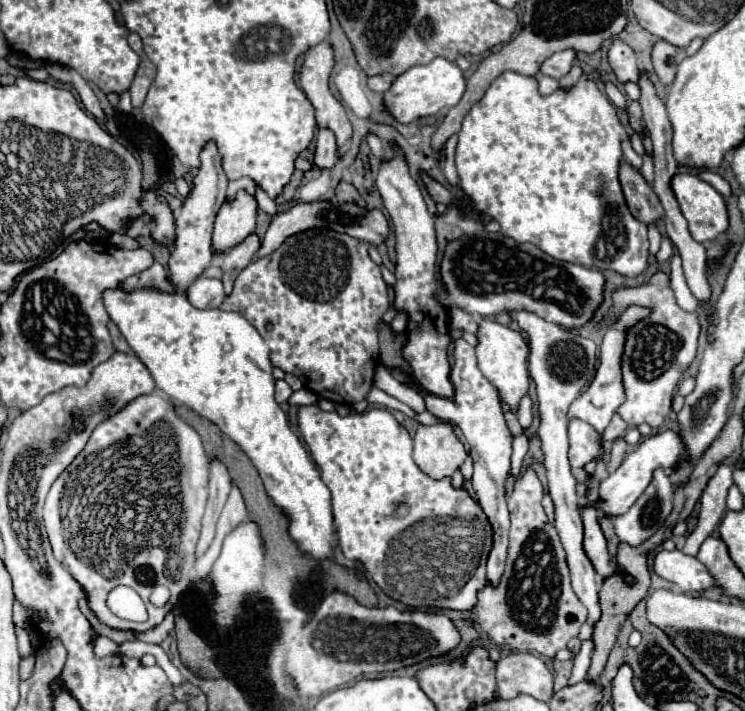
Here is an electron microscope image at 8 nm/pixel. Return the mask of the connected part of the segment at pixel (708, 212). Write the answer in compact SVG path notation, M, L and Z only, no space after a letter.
M676 174L672 178L672 190L696 242L708 242L726 232L728 214L724 198L708 182L696 174Z

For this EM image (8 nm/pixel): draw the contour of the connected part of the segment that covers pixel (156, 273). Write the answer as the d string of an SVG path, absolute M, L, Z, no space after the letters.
M154 262L148 270L142 270L136 276L130 276L124 284L124 290L134 290L134 288L156 288L162 292L174 292L174 284L168 278L166 268L160 262Z

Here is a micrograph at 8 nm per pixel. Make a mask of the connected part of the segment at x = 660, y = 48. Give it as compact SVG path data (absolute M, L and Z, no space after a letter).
M664 40L656 42L654 50L652 50L652 64L654 64L654 70L660 78L662 84L672 84L674 78L676 78L676 70L678 70L678 64L682 62L682 58L694 54L698 48L702 46L702 40L694 40L690 46L686 46L684 50L682 48L676 48Z

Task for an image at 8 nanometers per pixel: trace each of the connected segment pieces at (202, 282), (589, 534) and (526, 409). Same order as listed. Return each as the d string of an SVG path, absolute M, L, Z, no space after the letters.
M206 276L196 278L196 282L192 282L186 294L190 304L196 308L218 308L226 296L222 282L214 278L206 278Z
M588 506L582 508L582 520L584 520L584 550L594 564L596 572L604 578L610 576L616 568L610 566L610 556L606 550L606 538L598 526L598 510Z
M524 396L520 400L520 410L516 414L518 414L518 420L520 420L522 428L528 428L532 424L532 402L530 402L530 396Z

